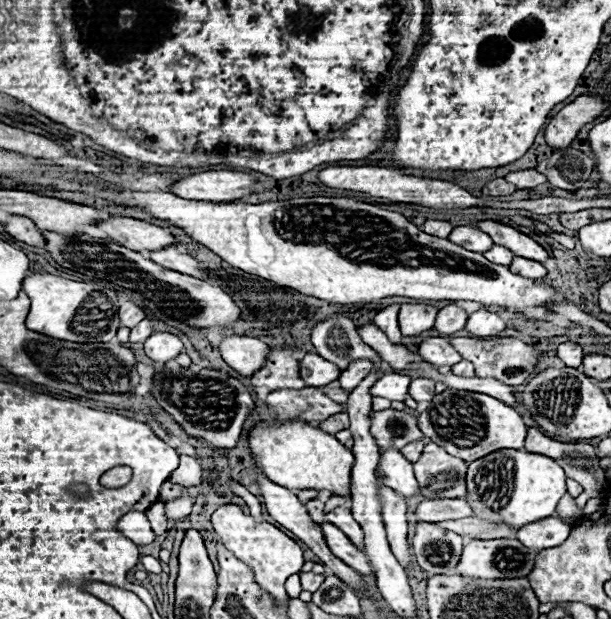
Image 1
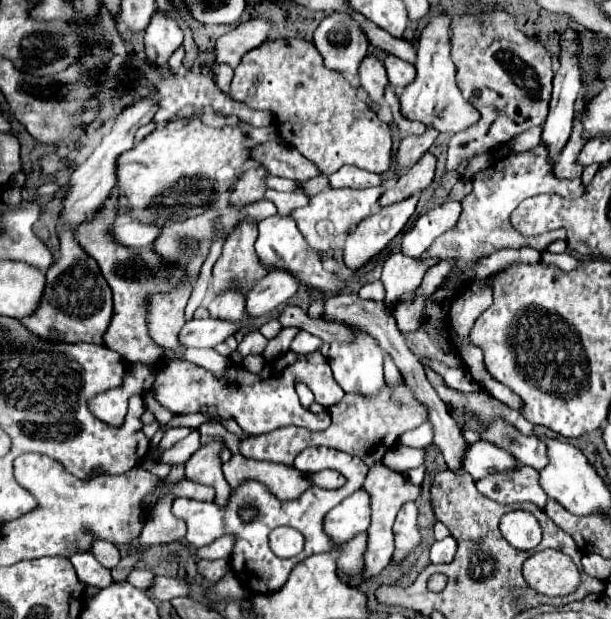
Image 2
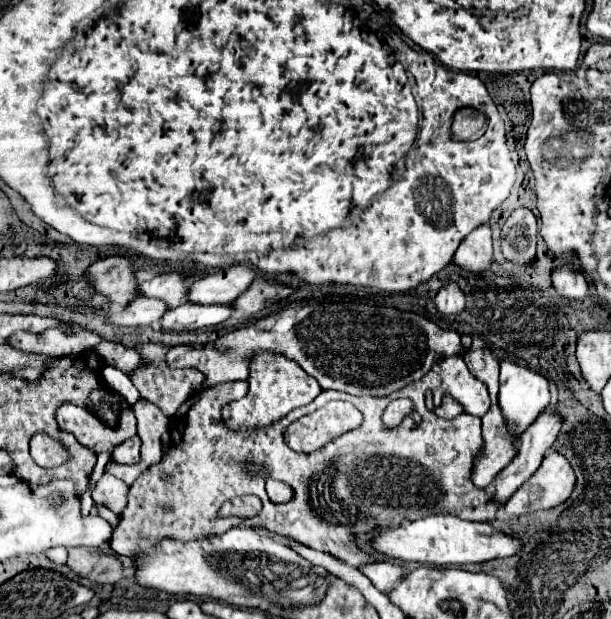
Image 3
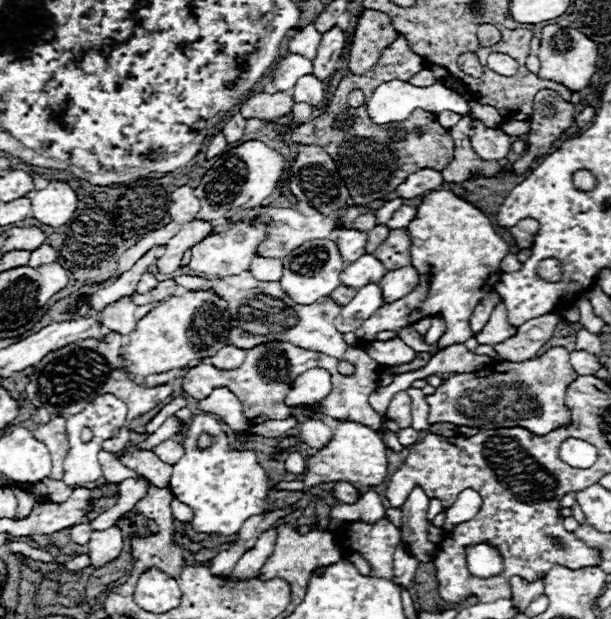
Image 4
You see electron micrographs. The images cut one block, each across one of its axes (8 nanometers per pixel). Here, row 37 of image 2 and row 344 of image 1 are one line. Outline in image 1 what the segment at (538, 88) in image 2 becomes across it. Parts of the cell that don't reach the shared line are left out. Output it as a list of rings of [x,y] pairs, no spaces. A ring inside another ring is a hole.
[[[452,336],[450,344],[460,352],[464,360],[470,360],[476,368],[478,378],[496,378],[508,386],[520,386],[524,384],[536,364],[536,356],[540,354],[534,346],[524,344],[518,338],[500,338],[500,336],[488,336],[488,338],[476,338],[476,336]]]

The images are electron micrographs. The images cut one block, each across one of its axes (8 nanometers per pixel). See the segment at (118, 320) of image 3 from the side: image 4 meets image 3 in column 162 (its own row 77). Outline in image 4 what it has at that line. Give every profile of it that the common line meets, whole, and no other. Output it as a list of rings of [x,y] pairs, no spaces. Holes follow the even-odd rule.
[[[302,76],[302,80],[298,80],[298,84],[292,90],[292,98],[294,102],[306,102],[310,106],[318,106],[324,98],[324,82],[310,76]]]

